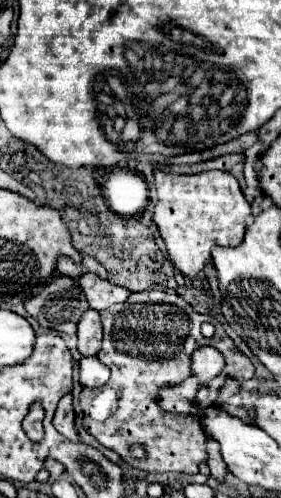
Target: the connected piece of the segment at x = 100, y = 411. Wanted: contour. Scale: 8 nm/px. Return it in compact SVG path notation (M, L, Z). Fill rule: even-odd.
M153 284L149 290L143 292L133 292L127 302L115 304L101 312L103 320L103 346L97 354L97 358L109 366L111 378L105 386L83 390L81 392L81 410L85 412L83 424L87 430L107 448L117 452L129 466L143 470L143 472L187 472L187 474L197 474L199 472L199 462L207 460L205 452L205 432L201 428L199 414L171 414L159 406L159 392L165 390L167 386L181 384L185 378L189 378L189 358L197 346L203 344L213 344L217 346L229 366L229 374L221 373L209 384L204 384L199 389L197 396L218 396L220 389L224 386L229 376L233 378L251 378L253 376L253 364L249 362L247 356L243 356L233 340L225 334L221 323L210 315L199 314L191 304L187 304L175 290L165 288L161 284ZM211 322L216 328L212 338L205 338L201 334L201 324ZM133 444L143 444L147 448L149 458L143 462L133 460L129 448Z

